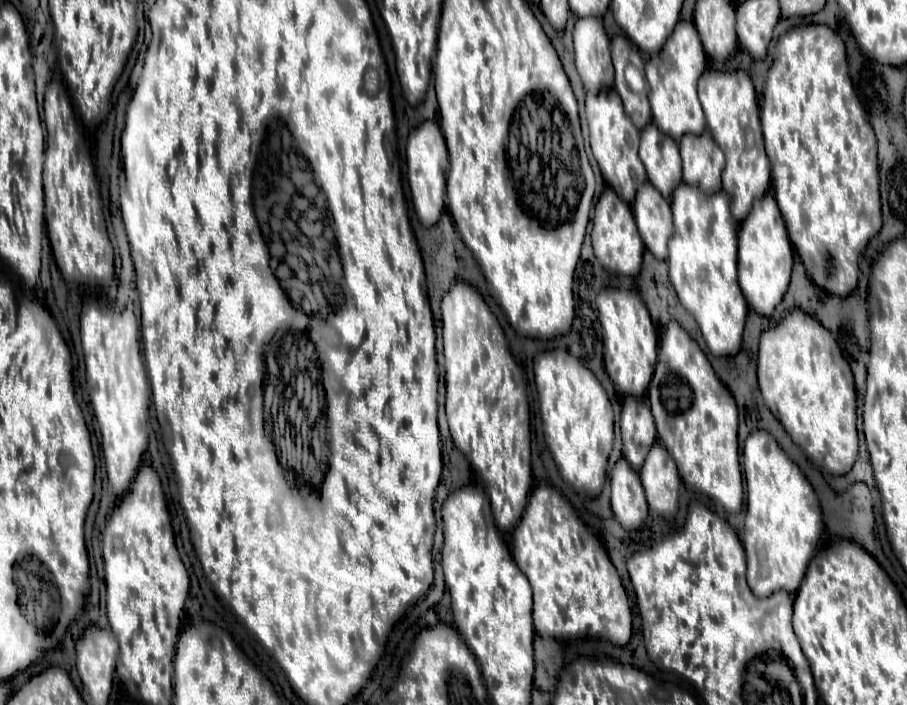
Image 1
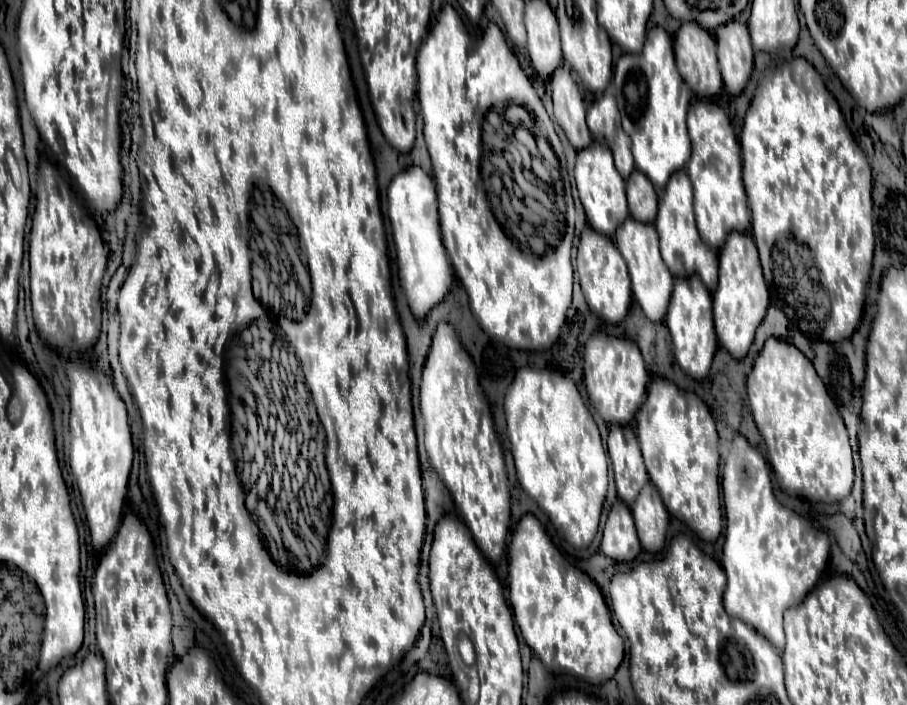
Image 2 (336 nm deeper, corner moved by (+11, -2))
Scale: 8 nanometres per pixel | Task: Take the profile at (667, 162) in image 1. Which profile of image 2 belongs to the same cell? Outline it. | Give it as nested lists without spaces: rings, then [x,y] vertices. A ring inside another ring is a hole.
[[[633,171],[627,179],[627,201],[629,201],[629,213],[637,221],[653,223],[657,215],[657,193],[653,191],[653,183],[641,175],[641,171]]]

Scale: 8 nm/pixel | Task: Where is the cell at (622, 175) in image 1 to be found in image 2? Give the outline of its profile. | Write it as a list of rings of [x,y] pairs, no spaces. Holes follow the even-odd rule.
[[[593,141],[589,147],[585,147],[585,151],[577,151],[575,185],[589,225],[597,233],[613,237],[617,225],[629,217],[629,209],[625,199],[625,181],[621,179],[621,175],[617,175],[617,167],[613,167],[613,155],[609,155],[609,151],[601,147],[601,143]]]

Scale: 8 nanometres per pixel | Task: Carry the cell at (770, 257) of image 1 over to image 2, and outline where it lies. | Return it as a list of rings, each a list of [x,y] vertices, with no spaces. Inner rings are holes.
[[[731,231],[719,251],[719,285],[713,293],[713,315],[719,343],[735,357],[743,359],[755,339],[755,331],[769,307],[769,287],[761,275],[757,245],[749,233]]]

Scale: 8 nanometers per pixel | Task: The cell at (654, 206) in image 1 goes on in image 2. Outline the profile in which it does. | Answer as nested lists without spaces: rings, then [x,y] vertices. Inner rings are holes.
[[[627,217],[621,227],[617,227],[615,233],[615,245],[621,251],[629,275],[631,275],[631,289],[635,301],[641,305],[645,317],[649,321],[663,321],[669,299],[671,299],[671,289],[673,289],[673,275],[669,275],[669,269],[665,263],[661,263],[661,253],[659,253],[659,239],[657,239],[657,229],[653,223],[637,223],[637,219]]]

